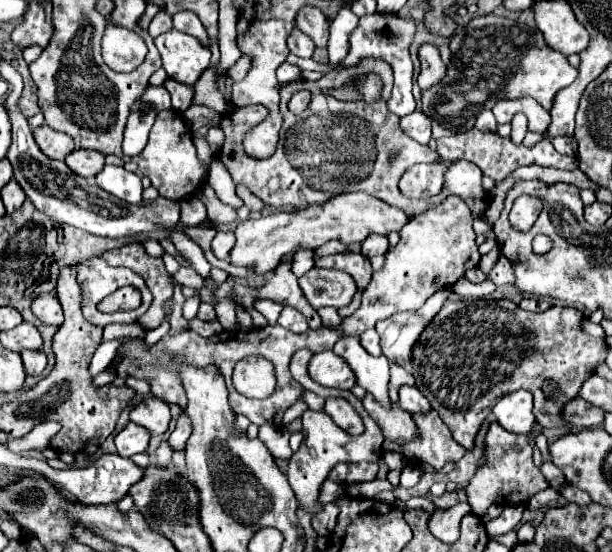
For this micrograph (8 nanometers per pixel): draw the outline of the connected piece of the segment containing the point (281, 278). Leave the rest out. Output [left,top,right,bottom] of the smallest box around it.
[253,261,321,329]

